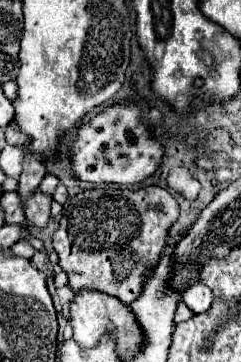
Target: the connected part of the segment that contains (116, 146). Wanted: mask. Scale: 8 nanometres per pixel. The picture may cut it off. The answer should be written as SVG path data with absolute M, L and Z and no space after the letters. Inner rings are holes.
M115 104L101 114L95 114L87 124L79 126L77 140L71 154L75 176L89 182L115 182L115 184L139 184L155 174L161 162L163 150L157 140L151 138L141 124L141 114L135 104Z

